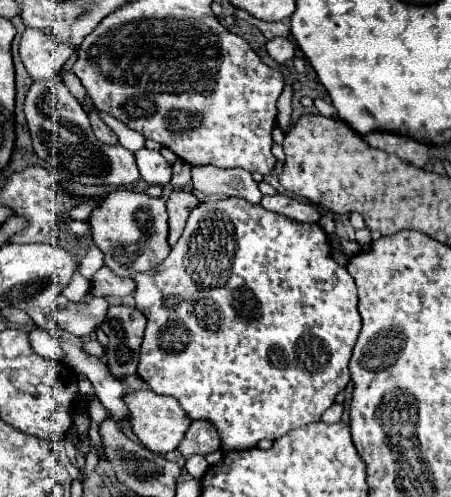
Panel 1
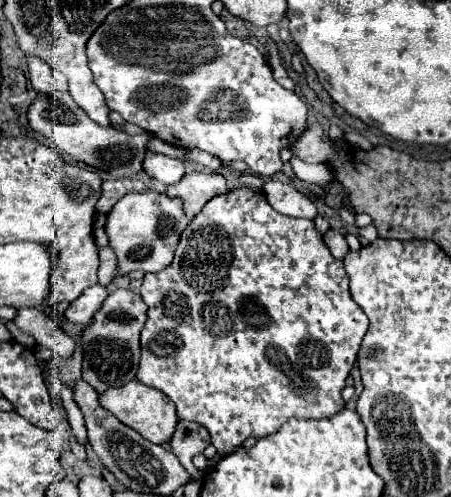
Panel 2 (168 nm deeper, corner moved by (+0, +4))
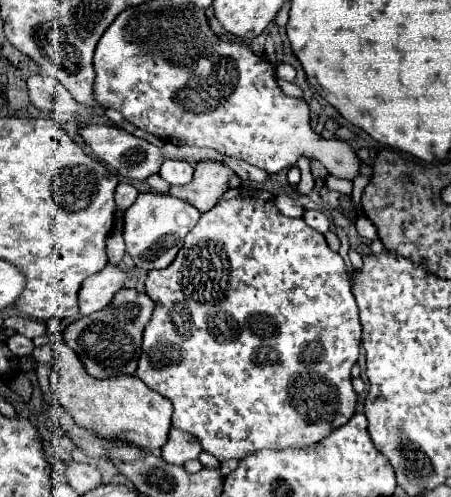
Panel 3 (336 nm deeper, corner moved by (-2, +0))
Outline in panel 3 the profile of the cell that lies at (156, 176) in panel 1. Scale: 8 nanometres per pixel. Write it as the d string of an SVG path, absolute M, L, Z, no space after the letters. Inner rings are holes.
M165 160L165 162L161 164L159 174L161 174L163 180L167 180L169 184L183 186L183 184L191 182L191 178L193 178L193 166L187 164L187 162L181 162L181 160Z

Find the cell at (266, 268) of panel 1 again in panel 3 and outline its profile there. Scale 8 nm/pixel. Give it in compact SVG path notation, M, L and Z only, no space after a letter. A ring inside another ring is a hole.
M241 196L241 198L235 198L235 200L219 202L219 204L215 204L215 208L211 208L209 212L205 212L205 214L201 216L201 220L197 222L197 226L185 236L185 244L183 244L183 248L179 250L175 262L173 262L169 268L165 268L165 270L151 270L151 272L149 272L149 276L147 276L147 280L145 280L145 290L147 290L147 294L151 296L151 300L155 302L155 310L153 310L153 316L151 316L151 320L149 320L149 324L145 326L143 352L141 352L141 358L139 358L137 376L139 376L151 390L155 390L155 392L159 392L161 396L165 396L165 398L171 400L171 404L173 404L173 408L175 408L175 412L173 412L173 426L179 428L179 430L185 430L185 432L189 432L189 434L193 434L193 436L197 436L199 442L201 442L201 446L203 446L203 450L209 452L209 454L213 454L219 462L229 460L229 458L239 458L239 460L241 460L241 458L245 458L247 454L251 454L251 452L255 452L255 450L263 450L263 448L281 450L281 448L287 448L287 446L301 448L301 446L315 444L315 442L323 440L325 436L329 436L331 430L347 424L347 420L355 414L357 394L355 394L353 388L351 388L351 374L349 374L349 372L351 372L353 364L355 364L357 358L359 358L359 346L361 346L363 326L361 326L361 320L359 320L359 308L357 308L357 304L355 304L355 300L353 300L353 294L351 294L351 280L349 280L349 274L347 274L345 260L343 260L337 252L333 252L333 250L327 246L323 234L319 234L319 232L315 232L311 226L307 226L303 218L287 218L287 216L283 216L283 214L275 208L275 204L273 204L271 200L261 200L261 198L253 198L253 196Z

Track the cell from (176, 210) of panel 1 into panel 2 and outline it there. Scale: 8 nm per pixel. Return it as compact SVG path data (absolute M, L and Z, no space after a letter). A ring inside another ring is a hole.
M195 170L185 174L177 184L167 186L165 194L171 198L183 198L185 202L185 212L189 218L195 218L195 214L201 212L201 208L219 194L227 192L225 178L215 172L205 172L205 170Z

